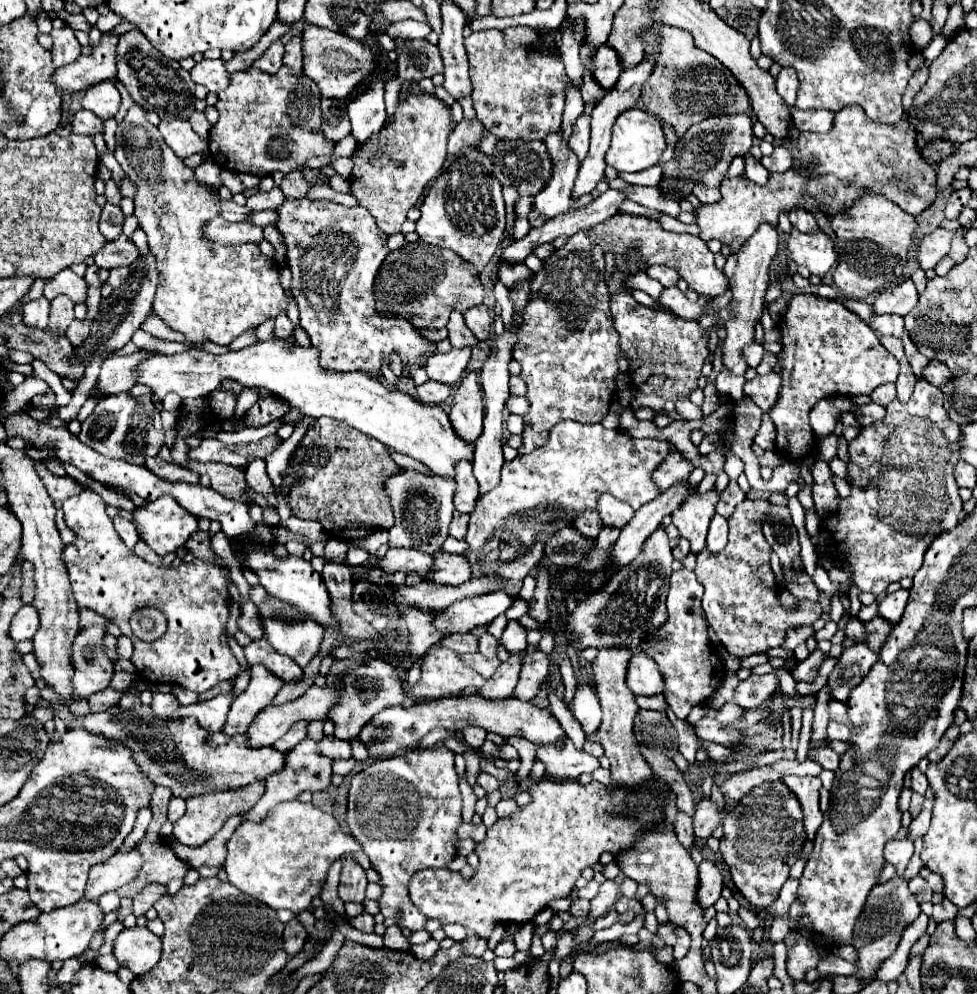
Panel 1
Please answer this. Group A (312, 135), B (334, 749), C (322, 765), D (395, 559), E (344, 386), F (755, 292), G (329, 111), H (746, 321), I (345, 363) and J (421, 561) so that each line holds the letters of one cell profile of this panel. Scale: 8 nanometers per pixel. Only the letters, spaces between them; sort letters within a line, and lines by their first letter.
A
B
C
D J
E
F H
G
I

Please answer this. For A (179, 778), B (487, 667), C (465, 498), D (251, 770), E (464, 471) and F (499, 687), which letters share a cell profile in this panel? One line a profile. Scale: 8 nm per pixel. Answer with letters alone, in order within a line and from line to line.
A D
B
C E
F

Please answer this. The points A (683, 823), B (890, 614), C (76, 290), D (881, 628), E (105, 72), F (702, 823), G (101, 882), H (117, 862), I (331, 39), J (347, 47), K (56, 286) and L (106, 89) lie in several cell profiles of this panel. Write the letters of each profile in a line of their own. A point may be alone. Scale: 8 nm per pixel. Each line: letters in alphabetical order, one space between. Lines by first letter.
A
B
C K
D
E
F
G H
I J
L

